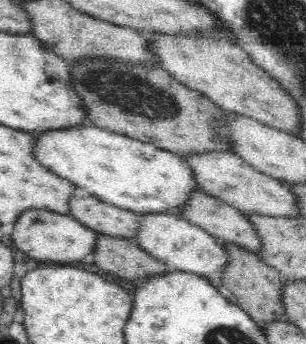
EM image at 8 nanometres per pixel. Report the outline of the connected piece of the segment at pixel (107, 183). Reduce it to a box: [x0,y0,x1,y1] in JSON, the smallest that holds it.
[33,124,199,214]

